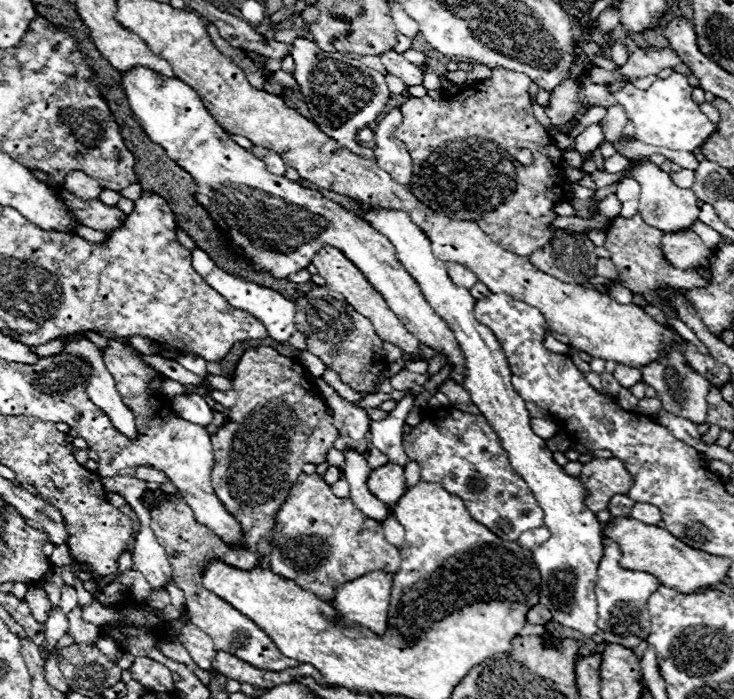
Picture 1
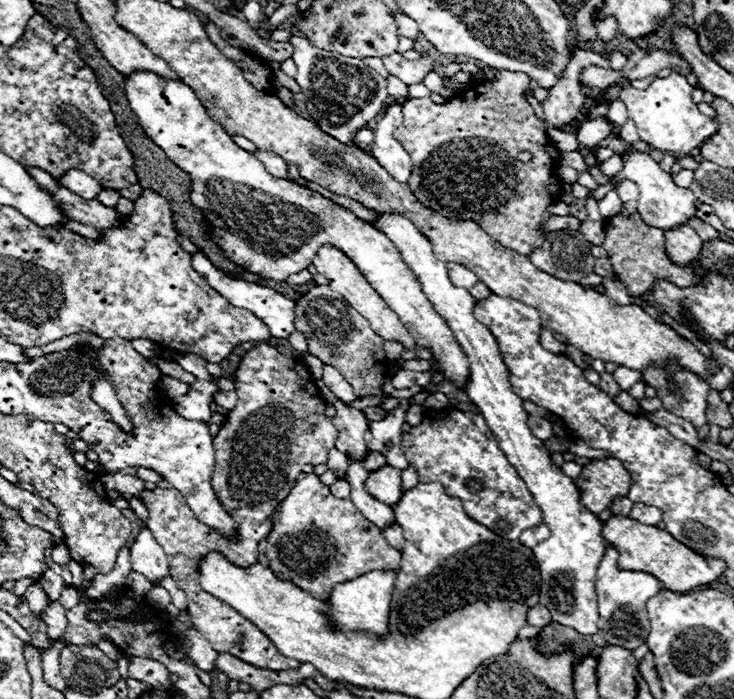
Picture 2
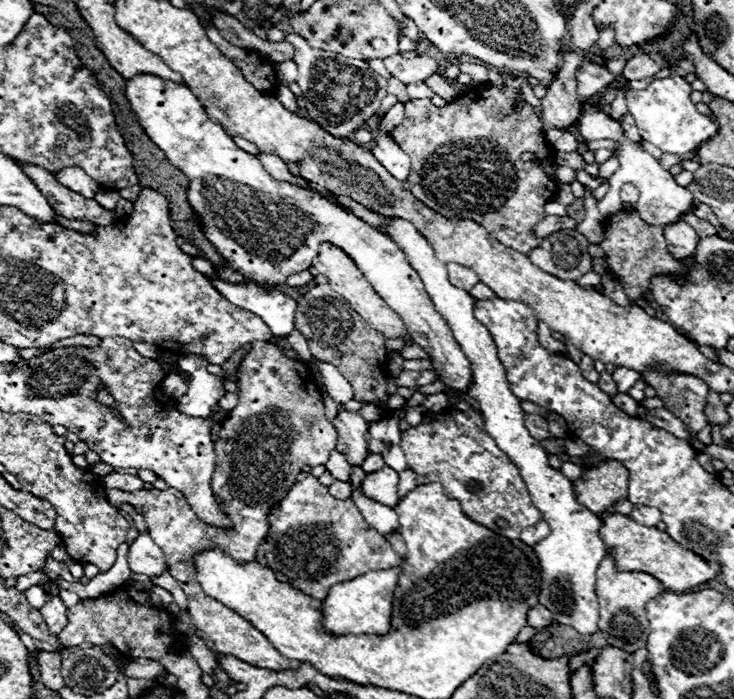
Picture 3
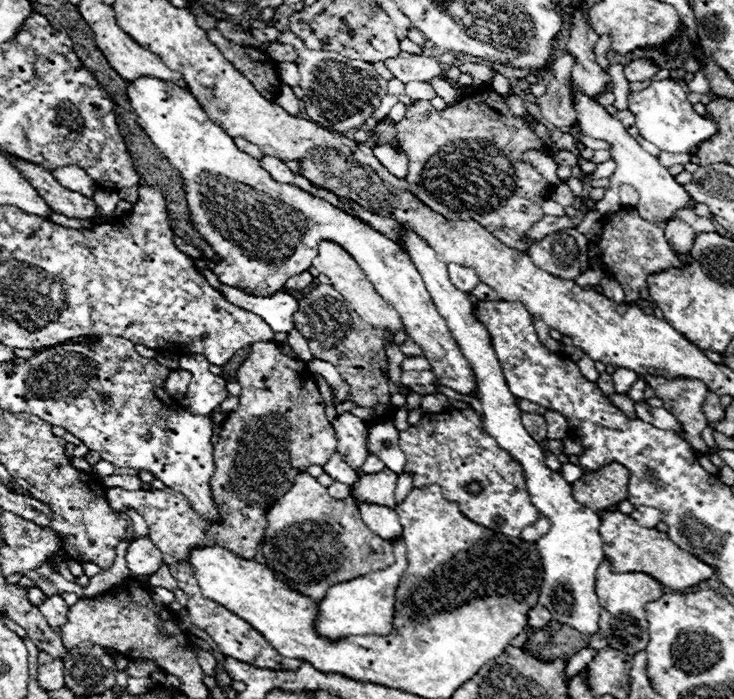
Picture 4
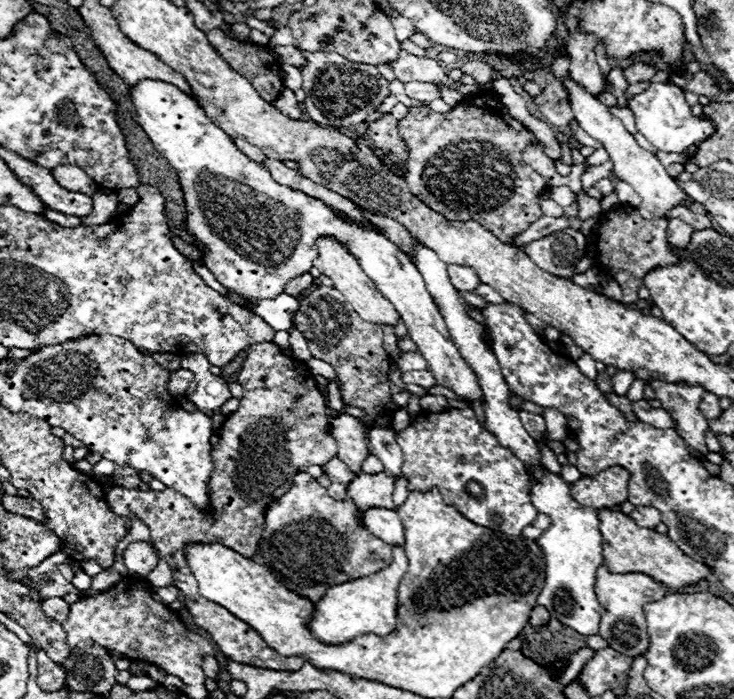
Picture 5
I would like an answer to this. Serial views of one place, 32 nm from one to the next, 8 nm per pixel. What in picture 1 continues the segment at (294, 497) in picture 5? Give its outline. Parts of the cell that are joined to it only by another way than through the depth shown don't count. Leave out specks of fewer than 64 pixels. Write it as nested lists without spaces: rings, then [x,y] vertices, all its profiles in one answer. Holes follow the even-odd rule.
[[[318,474],[298,476],[290,496],[276,512],[270,546],[272,572],[296,582],[324,602],[332,600],[338,584],[352,582],[370,570],[396,572],[400,568],[400,552],[386,542],[382,526],[362,516],[350,498],[336,498]],[[322,542],[328,550],[312,550],[324,546]]]

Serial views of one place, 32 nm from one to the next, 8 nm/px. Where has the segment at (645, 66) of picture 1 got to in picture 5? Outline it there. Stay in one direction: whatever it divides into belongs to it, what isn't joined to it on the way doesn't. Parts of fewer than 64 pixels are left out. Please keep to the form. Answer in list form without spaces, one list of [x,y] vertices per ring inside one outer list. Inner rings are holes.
[[[632,64],[624,70],[624,78],[628,84],[634,84],[634,82],[646,82],[650,80],[652,76],[656,74],[656,70],[652,66],[646,66],[646,64]]]

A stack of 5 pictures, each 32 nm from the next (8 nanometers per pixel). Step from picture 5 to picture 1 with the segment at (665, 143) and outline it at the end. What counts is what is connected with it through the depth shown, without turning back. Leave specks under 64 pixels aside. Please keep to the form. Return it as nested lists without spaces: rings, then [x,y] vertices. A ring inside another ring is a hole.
[[[674,72],[670,78],[664,80],[658,78],[648,90],[638,90],[632,84],[628,84],[624,86],[624,90],[616,94],[610,94],[608,86],[598,86],[592,84],[590,80],[580,80],[580,98],[588,108],[590,106],[610,108],[612,104],[622,104],[628,114],[628,120],[634,122],[636,138],[644,144],[692,152],[716,132],[716,126],[700,112],[698,104],[692,100],[692,86],[688,84],[686,76],[678,72]]]

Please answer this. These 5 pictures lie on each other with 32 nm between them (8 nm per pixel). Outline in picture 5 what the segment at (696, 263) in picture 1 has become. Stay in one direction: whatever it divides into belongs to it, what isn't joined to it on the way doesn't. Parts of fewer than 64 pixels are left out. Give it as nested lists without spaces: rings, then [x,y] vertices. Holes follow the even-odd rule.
[[[670,218],[668,220],[668,230],[666,230],[666,236],[668,236],[668,242],[676,248],[684,248],[688,242],[690,242],[690,234],[692,234],[692,228],[682,222],[680,218]]]

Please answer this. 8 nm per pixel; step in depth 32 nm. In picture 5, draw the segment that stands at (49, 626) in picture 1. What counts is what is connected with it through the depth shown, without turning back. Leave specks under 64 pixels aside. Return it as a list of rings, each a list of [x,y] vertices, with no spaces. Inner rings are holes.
[[[50,598],[42,602],[42,610],[46,612],[46,616],[54,616],[54,620],[62,622],[70,614],[70,604],[64,598]]]

